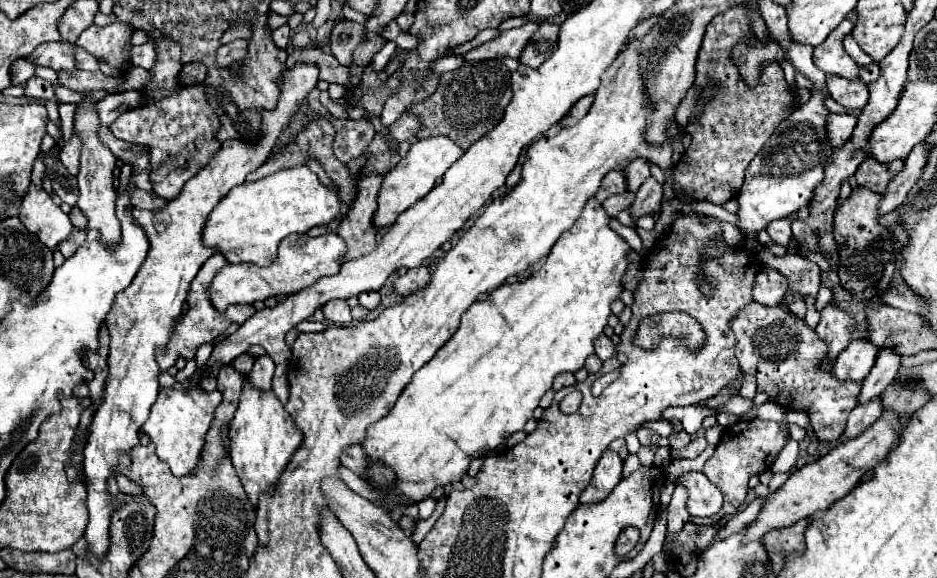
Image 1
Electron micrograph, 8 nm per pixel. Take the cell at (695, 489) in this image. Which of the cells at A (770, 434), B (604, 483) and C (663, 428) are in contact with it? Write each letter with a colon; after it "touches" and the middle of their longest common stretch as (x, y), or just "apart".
A: touches (720, 491)
B: apart
C: apart

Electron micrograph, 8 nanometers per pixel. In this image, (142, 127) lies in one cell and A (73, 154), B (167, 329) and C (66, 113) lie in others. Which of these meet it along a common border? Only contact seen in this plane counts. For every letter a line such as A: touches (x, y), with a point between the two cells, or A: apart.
A: apart
B: touches (196, 174)
C: apart

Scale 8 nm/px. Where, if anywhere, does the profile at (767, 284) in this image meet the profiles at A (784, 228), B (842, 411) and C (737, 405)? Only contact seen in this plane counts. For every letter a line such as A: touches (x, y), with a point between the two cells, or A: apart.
A: apart
B: touches (766, 304)
C: apart

